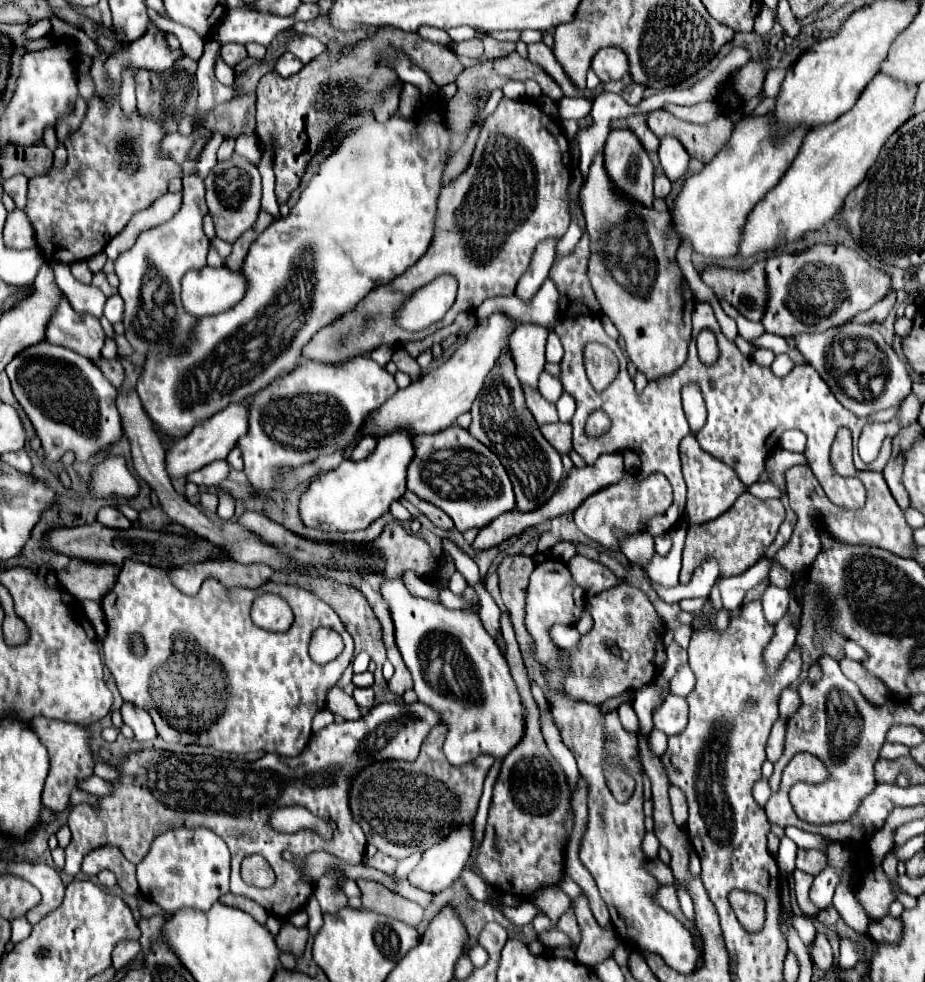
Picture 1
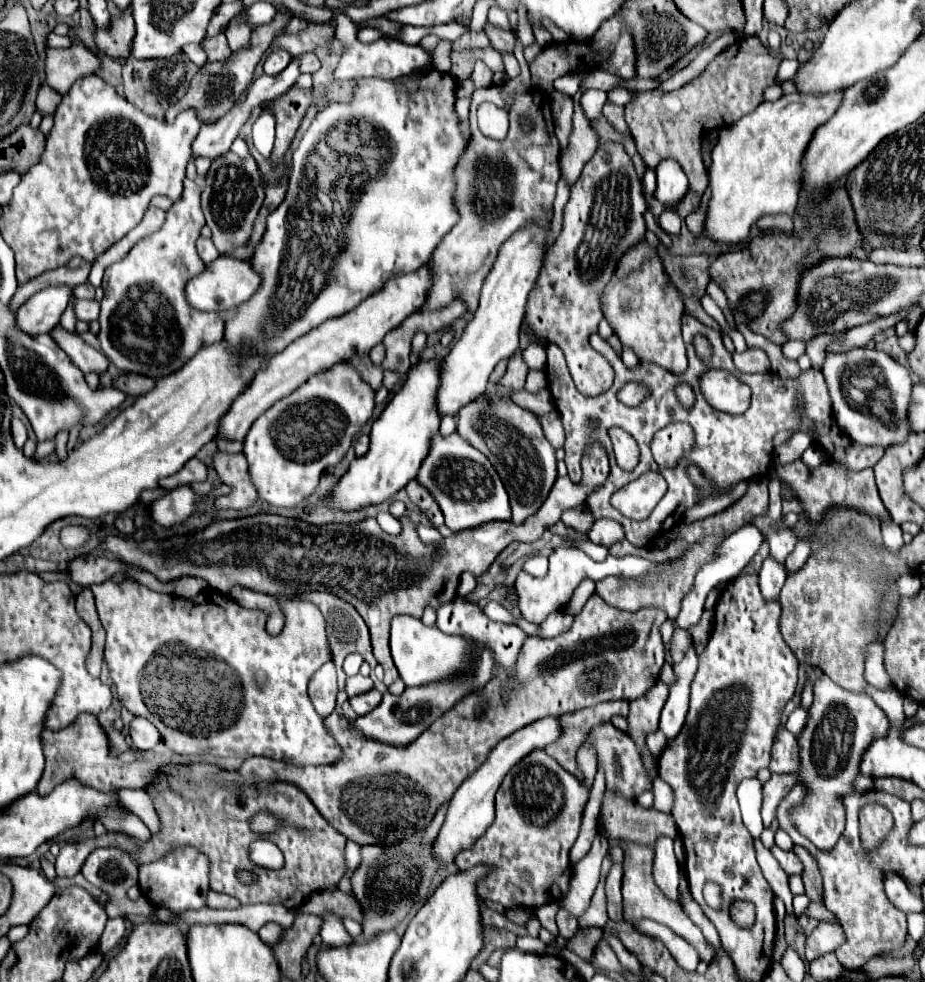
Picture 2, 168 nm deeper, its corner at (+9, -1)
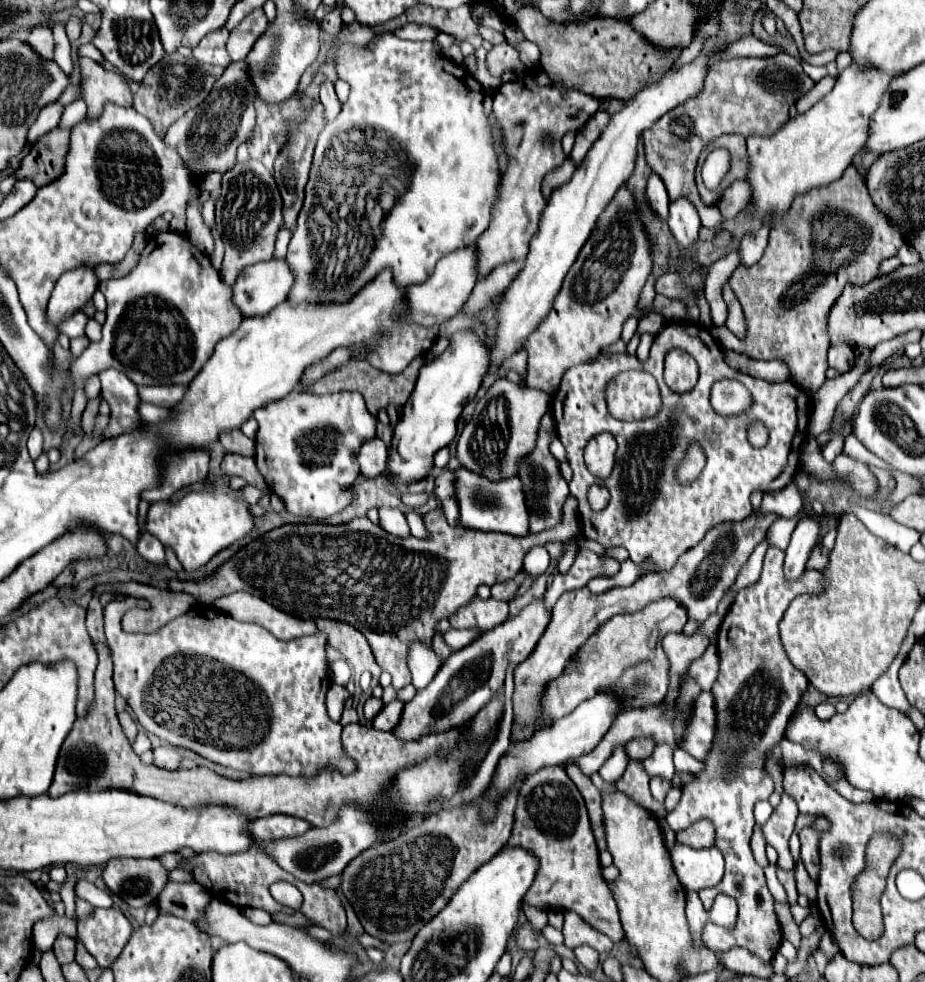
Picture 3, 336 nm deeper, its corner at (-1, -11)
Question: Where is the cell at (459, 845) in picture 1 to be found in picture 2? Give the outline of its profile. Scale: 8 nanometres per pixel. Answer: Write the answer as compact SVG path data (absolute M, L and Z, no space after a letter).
M543 717L543 719L533 721L531 725L515 731L513 735L501 739L497 743L497 747L491 749L487 761L471 777L467 777L465 783L461 783L461 787L451 797L447 819L445 819L445 823L437 835L437 841L435 841L435 853L437 853L437 861L441 865L449 865L459 851L463 851L465 847L471 847L485 833L485 829L493 823L495 793L497 793L503 777L509 773L509 769L517 761L521 761L521 757L531 753L533 749L545 749L547 745L555 743L559 739L561 731L563 731L561 717Z

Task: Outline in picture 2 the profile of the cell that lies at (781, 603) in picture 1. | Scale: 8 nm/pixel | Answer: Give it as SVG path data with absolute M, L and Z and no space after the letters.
M767 557L763 561L763 567L759 571L759 587L765 599L779 599L779 591L787 579L785 563L775 561L773 557Z

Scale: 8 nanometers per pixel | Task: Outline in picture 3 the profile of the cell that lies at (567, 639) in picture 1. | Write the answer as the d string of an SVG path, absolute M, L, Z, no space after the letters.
M451 629L443 635L445 643L455 651L455 649L461 649L465 645L469 645L471 641L475 641L477 637L481 635L481 631L477 629Z

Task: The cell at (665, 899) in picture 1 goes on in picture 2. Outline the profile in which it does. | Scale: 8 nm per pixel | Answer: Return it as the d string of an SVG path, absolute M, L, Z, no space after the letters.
M621 841L619 847L625 853L623 859L623 919L635 927L635 923L639 919L653 919L661 925L667 925L669 929L673 929L675 933L679 933L681 937L685 937L689 943L697 943L697 951L701 955L703 961L711 961L715 957L715 949L713 945L709 945L709 941L703 941L701 929L697 929L697 925L693 925L693 921L689 921L689 917L683 913L681 905L677 901L671 901L663 895L663 891L657 887L655 879L653 879L653 859L655 859L655 849L651 845L639 845L633 841Z

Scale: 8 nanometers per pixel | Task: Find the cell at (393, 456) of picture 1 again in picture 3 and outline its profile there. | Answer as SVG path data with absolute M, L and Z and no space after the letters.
M483 329L477 331L459 331L451 337L451 345L449 349L439 355L435 361L431 361L429 365L423 365L417 377L417 385L409 397L409 401L403 405L401 415L397 425L393 427L393 439L391 439L391 447L389 447L389 459L387 459L387 467L389 467L389 481L393 485L411 485L417 483L425 477L431 475L433 471L433 455L449 445L455 435L457 435L457 419L463 411L463 403L469 403L483 379L483 371L487 371L487 347L483 343Z

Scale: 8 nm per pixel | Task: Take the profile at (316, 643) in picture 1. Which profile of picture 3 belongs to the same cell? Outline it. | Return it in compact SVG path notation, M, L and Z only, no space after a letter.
M333 683L327 691L327 713L333 721L339 721L341 719L341 713L343 713L343 705L345 701L349 699L349 691L343 687L343 685L337 685Z

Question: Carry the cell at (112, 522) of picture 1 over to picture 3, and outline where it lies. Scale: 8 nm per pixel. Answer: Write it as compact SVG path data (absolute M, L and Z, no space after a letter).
M141 533L139 541L137 541L137 551L141 557L149 559L151 563L165 563L165 553L163 553L163 545L161 541L151 535L151 533Z

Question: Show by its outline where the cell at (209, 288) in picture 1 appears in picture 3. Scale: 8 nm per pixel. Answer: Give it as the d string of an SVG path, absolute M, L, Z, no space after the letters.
M271 259L245 267L233 285L233 305L243 317L267 315L275 305L287 299L293 275L285 259Z

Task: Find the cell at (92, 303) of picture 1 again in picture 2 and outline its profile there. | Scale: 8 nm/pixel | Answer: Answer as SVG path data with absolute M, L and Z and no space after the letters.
M67 307L67 309L65 309L65 313L61 315L61 321L59 321L59 325L61 325L65 331L73 333L73 331L75 331L75 323L77 323L77 317L75 317L73 309L71 309L71 307Z

